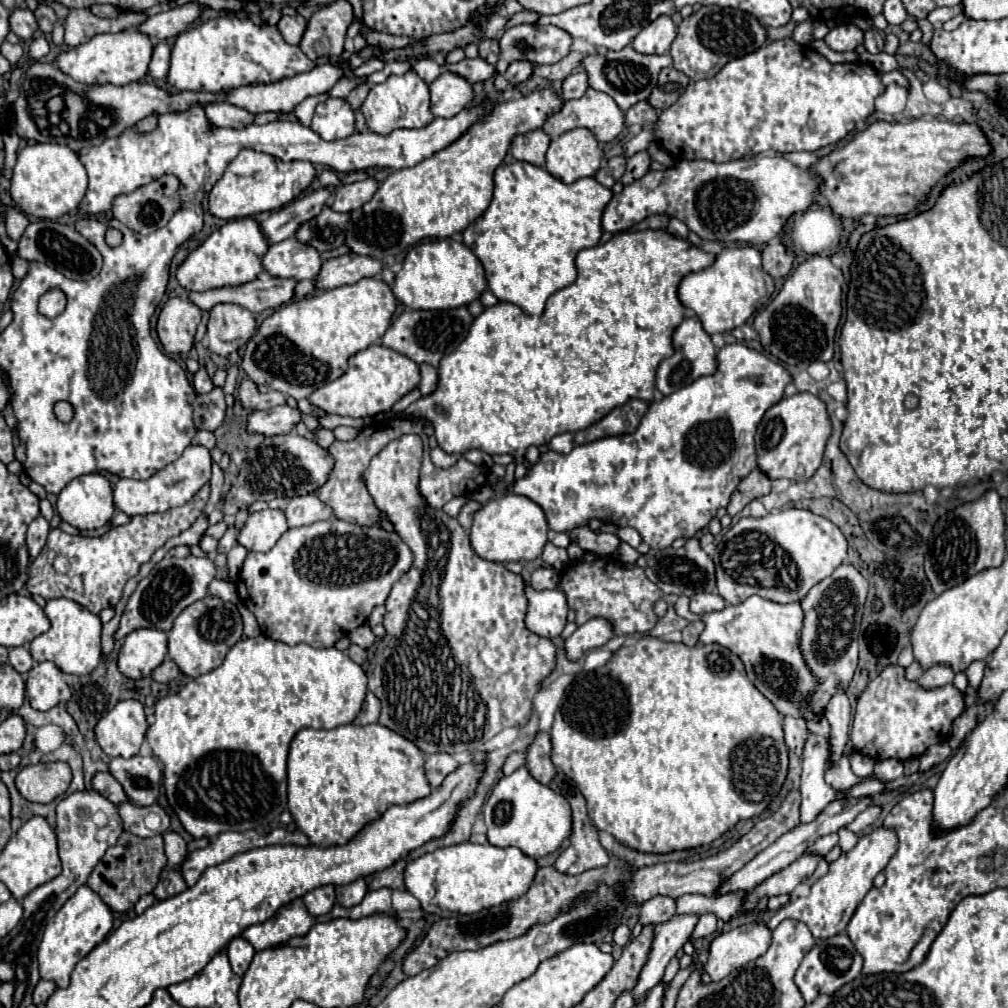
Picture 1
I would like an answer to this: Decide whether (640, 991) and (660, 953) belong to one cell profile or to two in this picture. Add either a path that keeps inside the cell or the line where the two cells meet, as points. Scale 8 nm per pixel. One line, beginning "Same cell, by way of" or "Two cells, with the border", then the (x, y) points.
Same cell, by way of (651, 972)

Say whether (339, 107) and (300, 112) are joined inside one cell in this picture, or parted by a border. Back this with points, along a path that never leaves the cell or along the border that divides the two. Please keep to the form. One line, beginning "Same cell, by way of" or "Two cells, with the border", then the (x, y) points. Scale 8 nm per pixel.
Two cells, with the border (310, 127), (315, 113), (315, 108), (320, 103), (323, 103), (325, 100), (328, 100), (330, 97)

